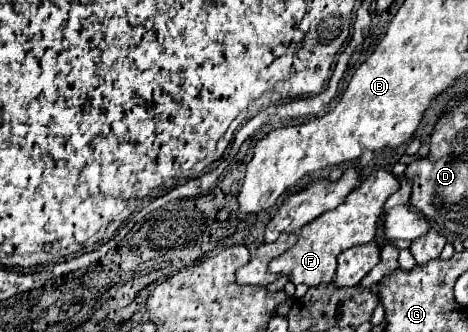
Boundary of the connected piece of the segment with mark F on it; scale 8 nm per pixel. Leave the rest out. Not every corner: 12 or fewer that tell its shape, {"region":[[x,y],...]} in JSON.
{"region":[[373,172],[271,260],[295,286],[333,282],[337,256],[375,240],[399,180]]}

